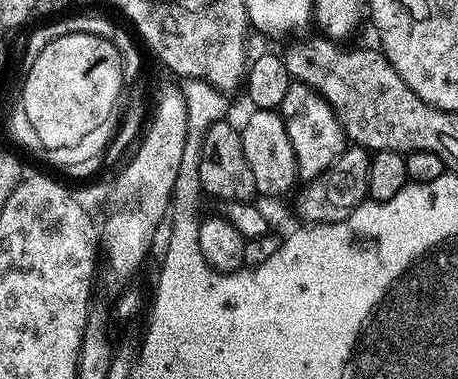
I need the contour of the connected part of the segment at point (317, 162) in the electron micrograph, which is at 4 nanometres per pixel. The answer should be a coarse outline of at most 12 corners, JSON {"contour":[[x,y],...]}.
{"contour":[[290,86],[279,112],[299,180],[325,173],[346,147],[328,100]]}

